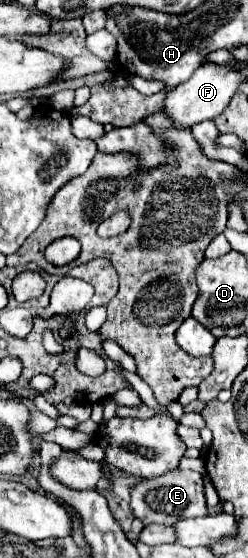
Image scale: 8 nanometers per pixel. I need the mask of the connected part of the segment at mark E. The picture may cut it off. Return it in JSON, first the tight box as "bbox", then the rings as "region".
{"bbox":[131,469,207,525],"region":[[[173,469],[159,477],[143,479],[135,487],[131,487],[131,509],[133,509],[135,517],[139,517],[145,525],[149,525],[149,523],[173,525],[177,519],[207,515],[203,477],[197,471]]]}

